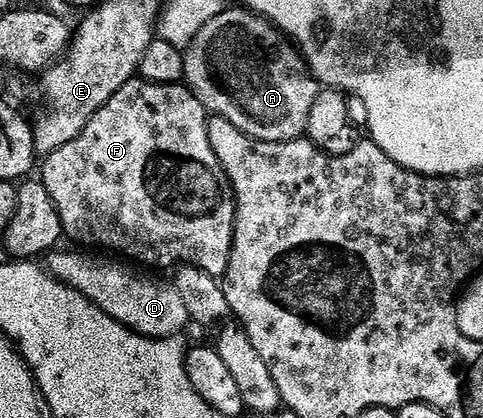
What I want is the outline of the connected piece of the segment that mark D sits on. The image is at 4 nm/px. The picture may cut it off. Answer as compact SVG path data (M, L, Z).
M56 250L47 257L47 271L52 273L55 280L60 280L63 284L69 284L74 290L78 290L94 306L98 306L110 318L117 320L122 326L126 326L132 332L140 336L149 336L152 340L167 340L179 337L180 331L184 327L189 327L190 321L186 302L182 302L182 294L171 283L163 284L160 280L151 280L148 276L139 276L136 272L131 272L128 268L123 268L120 264L111 264L108 260L95 260L95 255L84 250L72 250L76 252L60 252Z

